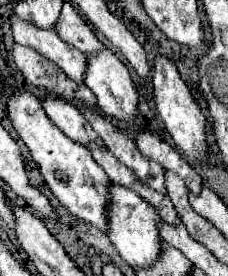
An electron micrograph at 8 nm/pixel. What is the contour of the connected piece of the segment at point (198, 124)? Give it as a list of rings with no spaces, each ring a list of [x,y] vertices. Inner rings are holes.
[[[156,56],[154,58],[154,68],[152,68],[152,90],[154,90],[154,102],[160,118],[166,124],[166,130],[174,138],[176,146],[188,156],[188,158],[204,158],[208,144],[206,144],[206,118],[198,106],[198,102],[192,98],[188,86],[180,78],[176,64],[170,62],[166,56]]]

